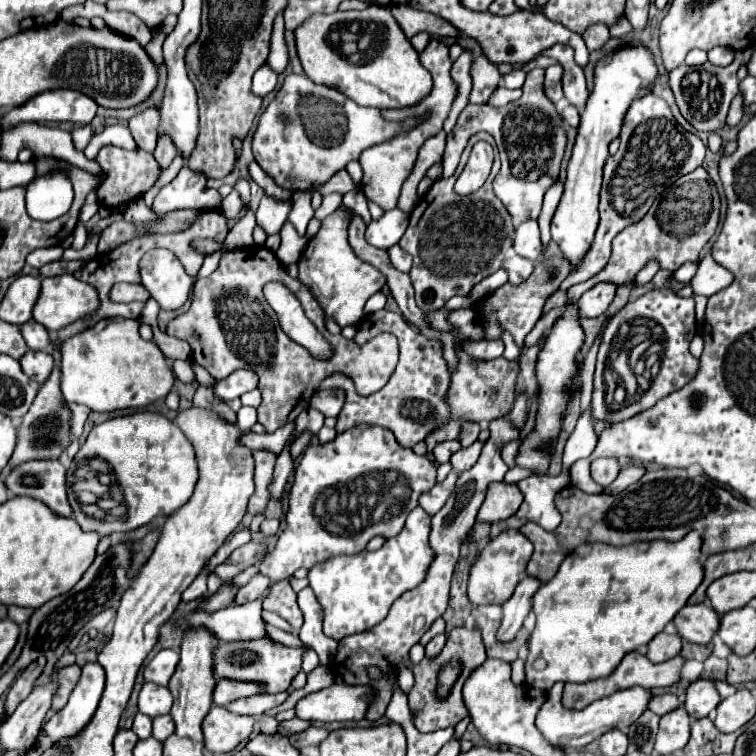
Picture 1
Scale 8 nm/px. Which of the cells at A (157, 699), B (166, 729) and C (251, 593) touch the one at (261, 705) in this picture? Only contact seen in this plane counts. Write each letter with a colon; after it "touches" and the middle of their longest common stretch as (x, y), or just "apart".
A: apart
B: apart
C: apart

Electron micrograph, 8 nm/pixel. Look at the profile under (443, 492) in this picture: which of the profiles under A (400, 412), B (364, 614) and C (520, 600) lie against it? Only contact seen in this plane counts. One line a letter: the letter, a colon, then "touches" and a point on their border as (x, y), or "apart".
A: apart
B: touches (424, 510)
C: apart

